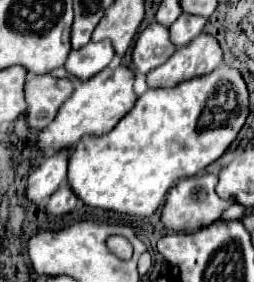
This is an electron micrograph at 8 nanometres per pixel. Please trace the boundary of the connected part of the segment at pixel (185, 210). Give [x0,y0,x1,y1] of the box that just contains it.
[162,173,234,231]

